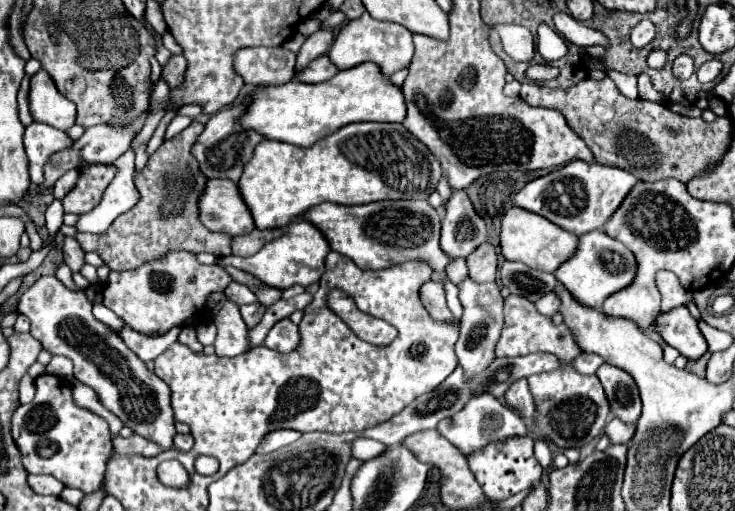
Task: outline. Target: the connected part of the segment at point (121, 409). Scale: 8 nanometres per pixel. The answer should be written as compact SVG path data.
M46 275L24 291L18 303L18 311L30 319L30 333L42 343L42 347L52 355L64 355L72 359L74 377L80 383L90 385L98 393L100 403L126 427L162 445L164 449L172 447L176 429L168 385L164 385L160 377L156 377L146 367L146 363L124 345L116 331L92 315L92 303L88 301L84 289L72 291L62 285L58 277Z

